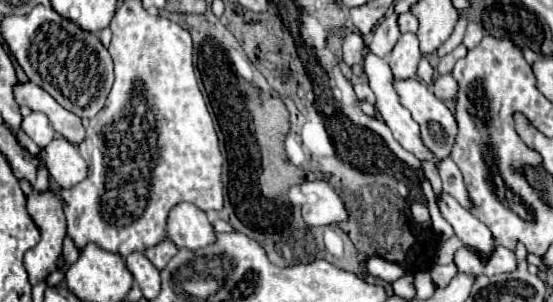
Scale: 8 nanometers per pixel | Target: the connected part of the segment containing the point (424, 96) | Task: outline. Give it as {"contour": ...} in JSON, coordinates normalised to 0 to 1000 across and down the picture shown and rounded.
{"contour":[[[758,262],[711,268],[711,288],[722,308],[725,341],[761,414],[761,454],[769,460],[769,480],[794,526],[805,526],[816,507],[819,460],[826,447],[826,401],[819,374]]]}

